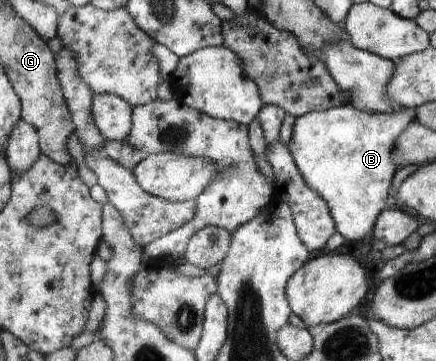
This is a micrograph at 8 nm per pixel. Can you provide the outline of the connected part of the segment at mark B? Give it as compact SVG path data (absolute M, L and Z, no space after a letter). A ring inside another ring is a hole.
M348 102L339 108L312 112L295 119L287 146L289 152L301 171L303 180L327 202L336 230L346 241L353 243L371 240L372 245L372 231L377 220L392 204L391 188L395 174L398 172L394 157L396 144L415 120L415 109L403 107L391 113L375 114L375 112L359 110Z

